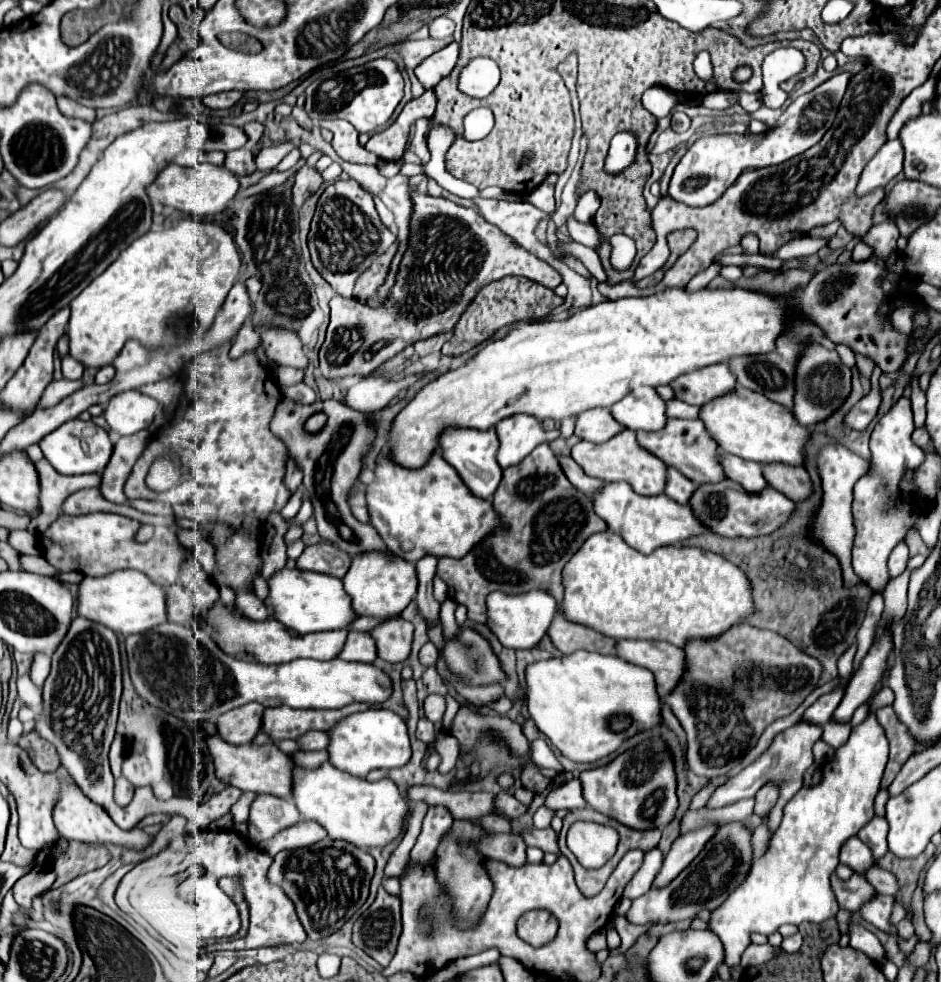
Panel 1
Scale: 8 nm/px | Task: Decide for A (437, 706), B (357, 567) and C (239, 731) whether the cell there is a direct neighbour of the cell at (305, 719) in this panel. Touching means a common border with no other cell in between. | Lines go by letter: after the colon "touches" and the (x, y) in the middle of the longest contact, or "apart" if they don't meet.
A: apart
B: apart
C: touches (262, 718)

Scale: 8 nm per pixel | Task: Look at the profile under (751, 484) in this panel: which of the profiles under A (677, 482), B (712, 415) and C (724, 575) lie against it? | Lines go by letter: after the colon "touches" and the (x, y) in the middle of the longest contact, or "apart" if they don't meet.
A: apart
B: touches (741, 457)
C: apart

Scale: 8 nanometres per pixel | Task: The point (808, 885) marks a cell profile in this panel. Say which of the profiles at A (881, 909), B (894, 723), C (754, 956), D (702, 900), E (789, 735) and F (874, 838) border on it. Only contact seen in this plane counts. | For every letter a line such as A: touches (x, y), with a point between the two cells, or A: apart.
A: apart
B: touches (888, 746)
C: touches (743, 953)
D: touches (735, 887)
E: touches (783, 809)
F: touches (864, 824)

